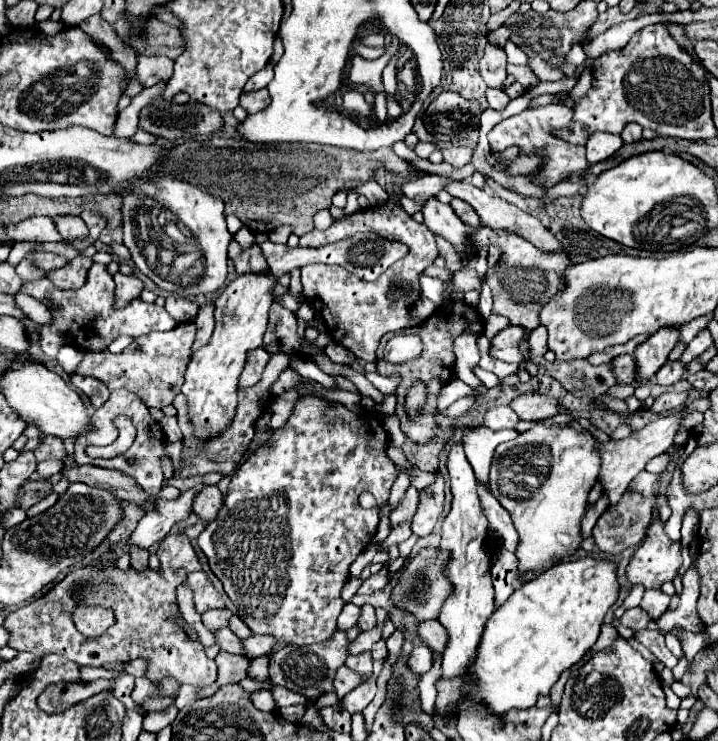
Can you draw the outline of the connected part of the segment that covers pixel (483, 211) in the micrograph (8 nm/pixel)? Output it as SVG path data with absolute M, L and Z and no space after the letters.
M453 180L453 182L449 182L449 186L445 186L445 190L447 190L451 196L469 202L469 204L473 206L473 210L479 214L483 226L489 226L489 228L495 228L495 230L499 230L499 228L503 228L503 230L511 230L511 232L515 232L515 234L519 234L519 236L525 236L531 244L535 244L535 246L541 248L541 250L543 250L543 248L545 248L545 250L555 250L555 248L561 250L561 248L563 248L563 246L555 240L555 236L551 234L551 230L545 228L535 216L531 216L529 212L519 210L517 206L505 202L503 198L489 196L485 190L475 188L475 186L471 186L471 184L463 182L463 180Z

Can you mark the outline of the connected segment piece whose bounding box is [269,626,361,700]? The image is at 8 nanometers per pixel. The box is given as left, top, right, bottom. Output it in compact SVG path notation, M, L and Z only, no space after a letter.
M353 626L347 632L337 630L333 634L333 638L323 642L323 644L279 648L271 656L271 664L269 664L271 682L279 684L279 686L285 686L285 688L289 688L289 690L293 690L297 694L303 694L309 700L317 700L325 692L335 692L333 690L333 674L337 672L339 666L345 664L345 660L349 656L349 642L353 642L353 638L357 638L357 634L361 634L361 628Z

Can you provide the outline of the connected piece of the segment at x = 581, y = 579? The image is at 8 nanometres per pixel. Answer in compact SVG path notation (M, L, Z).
M575 558L537 574L533 580L521 584L511 598L495 610L485 626L477 660L471 664L471 676L477 678L479 690L475 698L483 700L491 712L503 714L511 708L529 708L535 704L539 694L549 694L551 686L559 680L561 672L577 664L585 652L595 644L599 628L607 610L617 602L619 582L617 564L607 558Z

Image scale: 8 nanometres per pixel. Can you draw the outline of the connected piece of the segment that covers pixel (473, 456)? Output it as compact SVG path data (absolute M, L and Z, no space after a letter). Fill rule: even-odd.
M477 426L473 430L469 430L463 436L463 448L467 454L469 464L475 470L477 480L487 484L487 476L489 476L489 466L491 466L491 458L495 448L501 442L509 442L509 438L515 438L519 432L517 430L499 430L493 432L487 426Z

